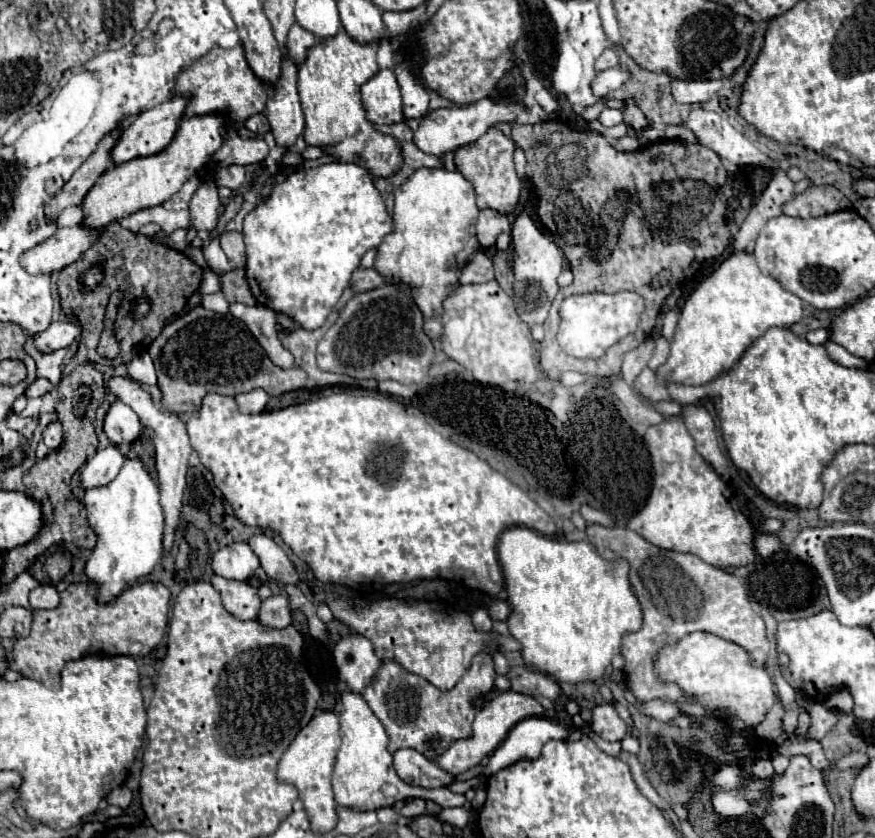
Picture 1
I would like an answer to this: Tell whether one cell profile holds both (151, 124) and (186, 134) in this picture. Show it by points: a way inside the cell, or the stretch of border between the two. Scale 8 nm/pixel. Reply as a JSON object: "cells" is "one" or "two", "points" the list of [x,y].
{"cells":"two","points":[[153,154],[161,152],[163,148],[166,148],[171,143],[179,124],[184,118]]}

